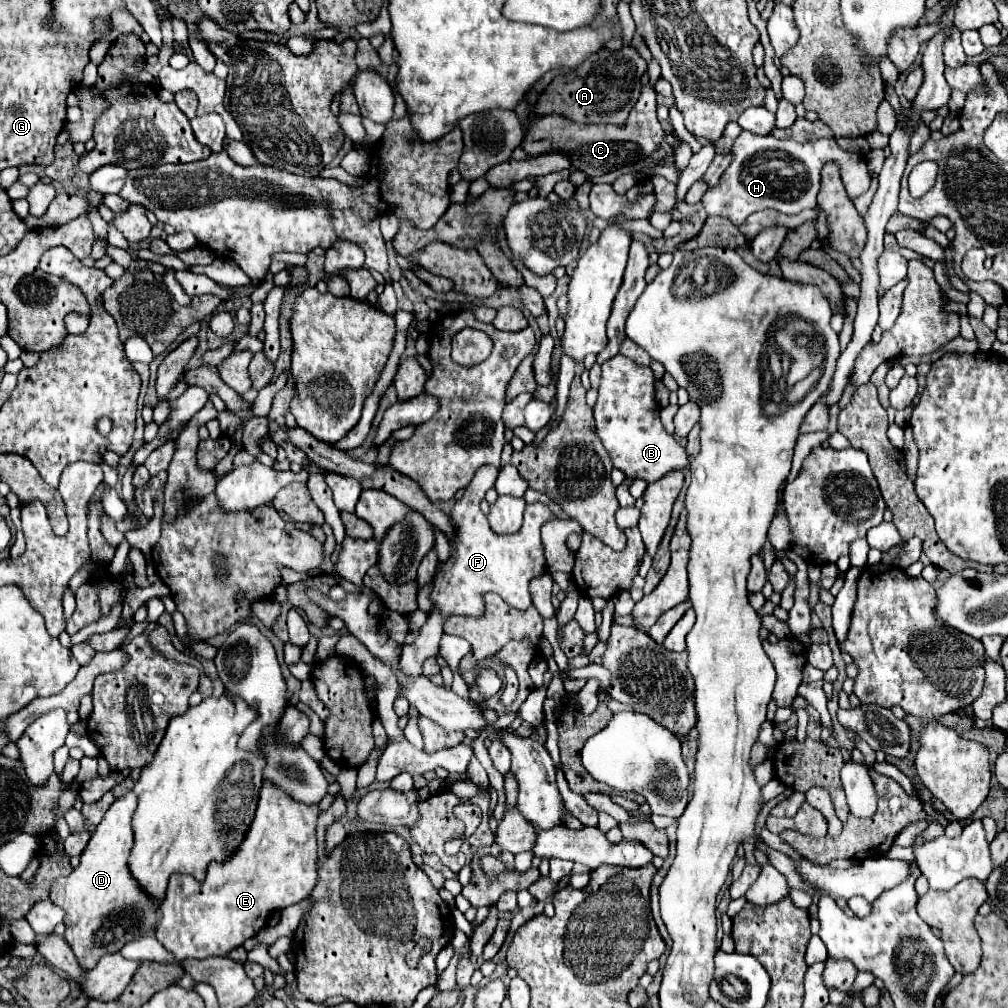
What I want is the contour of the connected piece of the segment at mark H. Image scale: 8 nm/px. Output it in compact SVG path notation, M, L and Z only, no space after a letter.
M743 131L733 143L731 157L731 165L721 175L719 185L703 195L703 207L707 215L727 217L735 227L743 225L751 213L763 209L777 209L787 215L795 215L803 209L813 209L819 191L821 169L829 161L839 165L839 173L849 199L865 193L871 183L867 157L863 153L841 149L835 139L797 143L793 139L777 139L773 135L761 137Z

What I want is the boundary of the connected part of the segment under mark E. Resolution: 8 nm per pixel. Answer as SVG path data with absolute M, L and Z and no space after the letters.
M263 783L259 807L245 841L237 853L225 863L211 863L203 881L195 881L187 875L171 875L165 905L161 905L161 919L155 929L157 941L173 953L175 961L205 959L211 955L227 955L231 949L243 945L257 933L257 925L265 923L275 909L285 909L305 899L317 883L317 839L315 823L319 817L317 805L303 805L291 799L285 791L271 783Z

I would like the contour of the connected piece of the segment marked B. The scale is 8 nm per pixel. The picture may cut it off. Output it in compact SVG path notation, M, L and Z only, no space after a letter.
M615 355L603 363L599 399L595 405L597 433L611 455L617 469L627 477L637 477L647 483L657 481L673 469L689 467L689 455L659 421L659 405L655 401L655 377L649 367L637 365L625 355Z

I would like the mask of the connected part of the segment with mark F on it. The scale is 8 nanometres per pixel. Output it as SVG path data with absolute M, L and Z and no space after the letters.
M483 465L479 473L475 473L471 485L467 485L463 499L455 501L451 519L457 527L457 537L451 541L453 555L443 563L443 569L439 571L439 577L435 579L431 601L435 603L435 611L429 613L429 621L421 627L415 643L405 645L401 653L401 669L407 673L407 677L421 677L423 661L431 655L437 655L439 651L439 639L443 635L443 619L449 615L467 615L467 617L481 617L483 615L483 593L491 591L497 593L503 601L507 601L511 607L523 611L531 607L531 595L529 595L529 581L545 571L545 555L541 545L539 529L545 521L555 519L551 509L543 503L533 503L525 507L525 519L519 533L513 535L497 535L491 531L487 517L479 509L479 503L483 501L487 487L495 485L499 469L493 465Z

